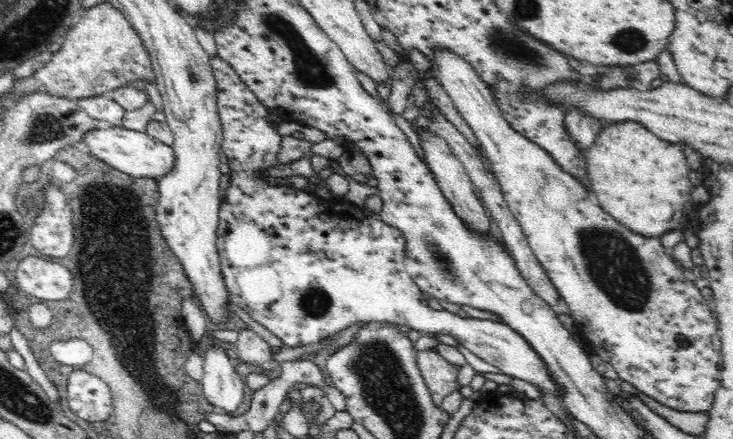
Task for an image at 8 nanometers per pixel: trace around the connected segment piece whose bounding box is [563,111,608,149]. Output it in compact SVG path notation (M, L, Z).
M570 111L565 116L563 130L567 138L575 143L576 148L586 149L599 133L599 129L604 128L607 124L607 122L600 122L599 119L595 119L593 116Z

